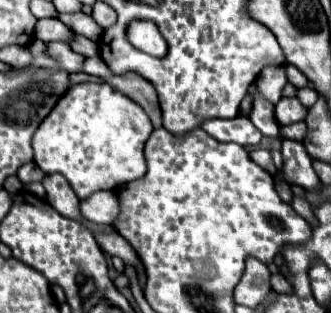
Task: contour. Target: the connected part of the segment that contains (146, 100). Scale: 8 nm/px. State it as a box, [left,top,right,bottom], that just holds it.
[103,75,161,129]

